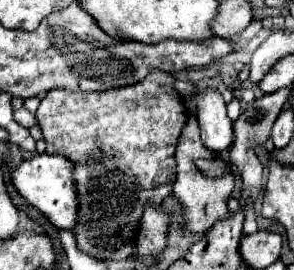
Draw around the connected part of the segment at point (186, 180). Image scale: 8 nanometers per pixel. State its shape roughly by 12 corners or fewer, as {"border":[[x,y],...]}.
{"border":[[189,115],[177,143],[173,193],[187,233],[205,233],[227,215],[233,175],[207,179],[197,159],[219,159]]}

